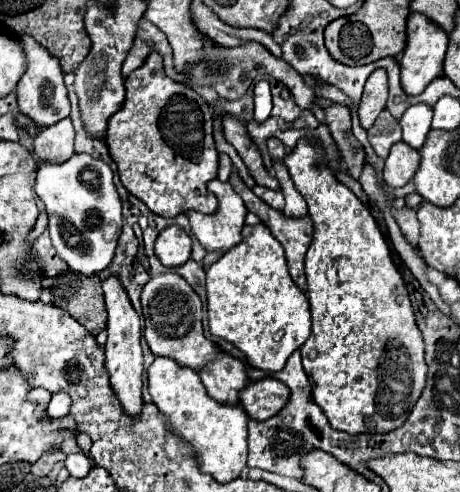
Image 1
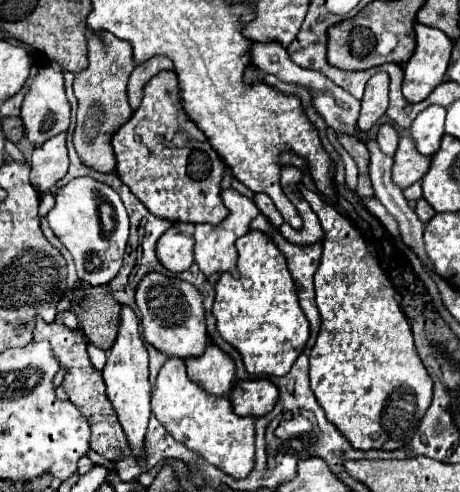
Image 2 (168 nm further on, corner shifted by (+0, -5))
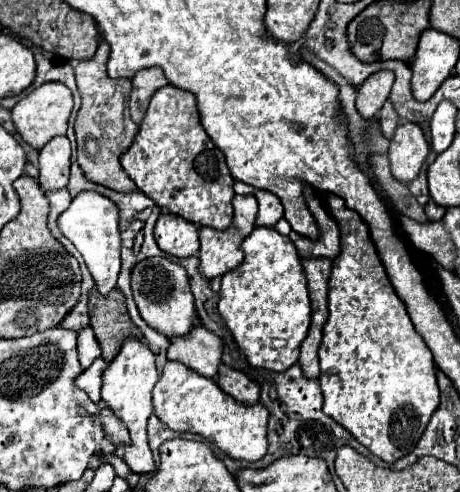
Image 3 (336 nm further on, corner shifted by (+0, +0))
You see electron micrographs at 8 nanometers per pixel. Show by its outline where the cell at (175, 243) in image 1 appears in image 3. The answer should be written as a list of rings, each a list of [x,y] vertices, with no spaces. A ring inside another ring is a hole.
[[[161,214],[153,228],[157,246],[171,256],[187,258],[199,252],[199,236],[197,226],[175,216],[175,214]]]

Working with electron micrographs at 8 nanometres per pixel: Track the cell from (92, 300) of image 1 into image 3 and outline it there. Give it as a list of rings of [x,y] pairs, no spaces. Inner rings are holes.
[[[119,288],[111,290],[109,296],[101,296],[97,290],[89,294],[89,314],[91,314],[91,328],[97,336],[97,342],[103,350],[103,360],[109,364],[117,354],[127,338],[143,340],[143,334],[131,322],[125,306],[125,296]]]

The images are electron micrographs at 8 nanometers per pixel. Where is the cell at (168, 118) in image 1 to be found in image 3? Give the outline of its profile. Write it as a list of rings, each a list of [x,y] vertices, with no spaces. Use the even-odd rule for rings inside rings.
[[[171,84],[155,92],[143,124],[139,126],[139,134],[135,136],[133,146],[123,154],[121,164],[137,188],[159,208],[197,226],[225,230],[233,224],[231,200],[235,196],[235,180],[231,178],[223,152],[211,142],[201,126],[197,100],[191,92]]]

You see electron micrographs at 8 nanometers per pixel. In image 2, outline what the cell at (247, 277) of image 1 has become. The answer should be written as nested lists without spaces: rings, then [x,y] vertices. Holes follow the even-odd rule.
[[[249,231],[241,239],[237,239],[237,267],[235,273],[221,273],[219,281],[215,283],[215,303],[213,303],[213,315],[217,319],[217,331],[219,335],[233,345],[245,363],[245,369],[253,375],[285,375],[289,373],[295,359],[303,353],[305,343],[309,339],[309,321],[305,319],[299,301],[297,291],[293,285],[293,279],[287,271],[287,263],[283,253],[277,249],[277,245],[267,237],[267,233],[261,231]]]

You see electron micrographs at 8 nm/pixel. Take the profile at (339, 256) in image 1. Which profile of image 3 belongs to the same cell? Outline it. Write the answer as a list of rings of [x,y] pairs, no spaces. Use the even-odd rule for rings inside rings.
[[[325,196],[325,206],[341,228],[341,254],[333,260],[333,272],[329,280],[329,320],[323,328],[323,340],[319,346],[319,384],[325,396],[323,412],[337,420],[375,456],[393,464],[413,452],[435,408],[439,406],[439,386],[433,354],[423,342],[423,336],[415,330],[405,304],[393,290],[381,256],[369,236],[367,224],[337,196]]]

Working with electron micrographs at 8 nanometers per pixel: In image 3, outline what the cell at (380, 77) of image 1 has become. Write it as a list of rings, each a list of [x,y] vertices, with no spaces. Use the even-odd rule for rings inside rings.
[[[379,70],[371,74],[361,86],[357,94],[357,110],[363,118],[371,118],[375,112],[381,110],[385,104],[389,90],[393,84],[393,72],[391,70]]]

